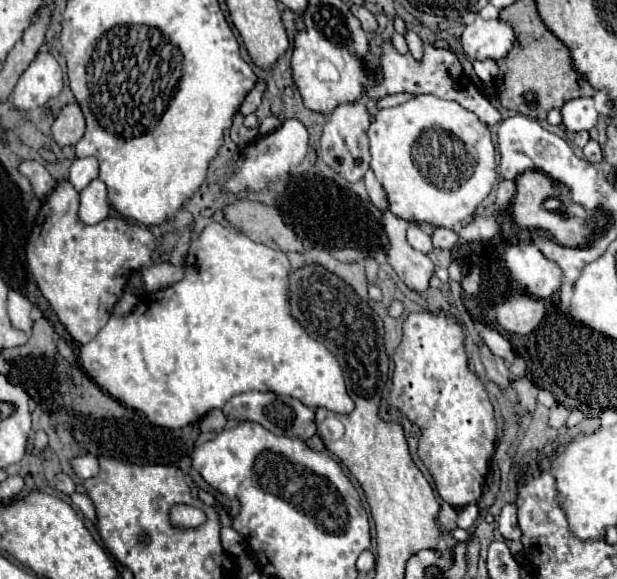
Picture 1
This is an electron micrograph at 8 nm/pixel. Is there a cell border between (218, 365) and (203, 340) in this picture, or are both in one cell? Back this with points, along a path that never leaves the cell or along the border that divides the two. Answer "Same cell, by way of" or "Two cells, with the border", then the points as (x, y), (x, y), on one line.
Same cell, by way of (205, 355)

